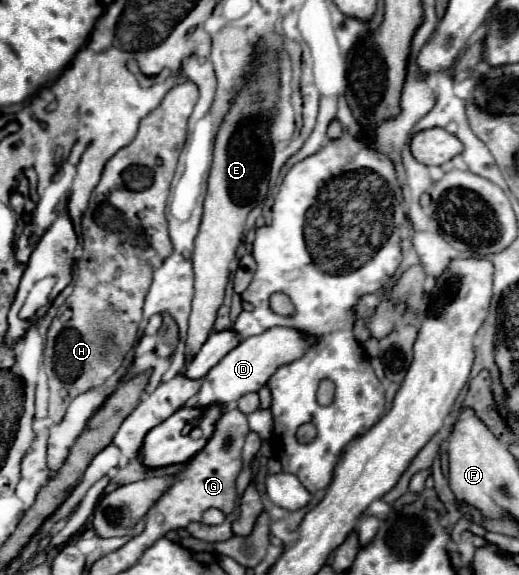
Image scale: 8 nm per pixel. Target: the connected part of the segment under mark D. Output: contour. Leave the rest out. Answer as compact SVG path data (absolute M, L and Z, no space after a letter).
M274 327L274 329L264 331L262 335L254 335L254 337L244 339L236 349L232 349L222 359L222 363L218 363L202 379L200 391L196 393L196 407L198 409L210 409L212 405L230 407L242 395L258 393L280 365L300 359L308 347L310 347L310 339L306 339L302 333L298 333L294 329L286 329L286 327Z

